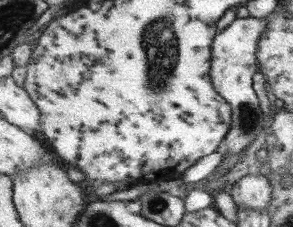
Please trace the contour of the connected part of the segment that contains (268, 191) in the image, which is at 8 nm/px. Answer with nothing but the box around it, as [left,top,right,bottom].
[231,174,273,211]

